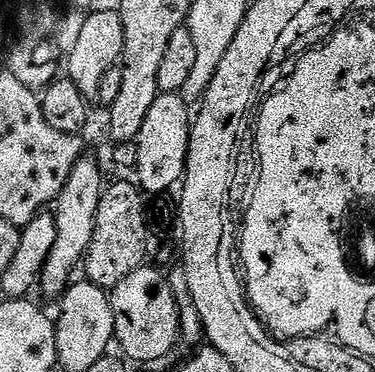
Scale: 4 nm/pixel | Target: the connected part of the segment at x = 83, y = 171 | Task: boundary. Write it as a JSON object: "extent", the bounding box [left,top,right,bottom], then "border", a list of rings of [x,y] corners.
{"extent":[41,154,105,298],"border":[[[90,154],[79,157],[79,161],[69,170],[69,178],[65,178],[65,186],[53,205],[53,215],[57,222],[57,242],[53,242],[53,250],[43,267],[41,288],[49,295],[59,298],[72,283],[71,271],[82,265],[83,257],[93,236],[93,226],[97,216],[99,196],[105,187],[103,172],[99,164]]]}

